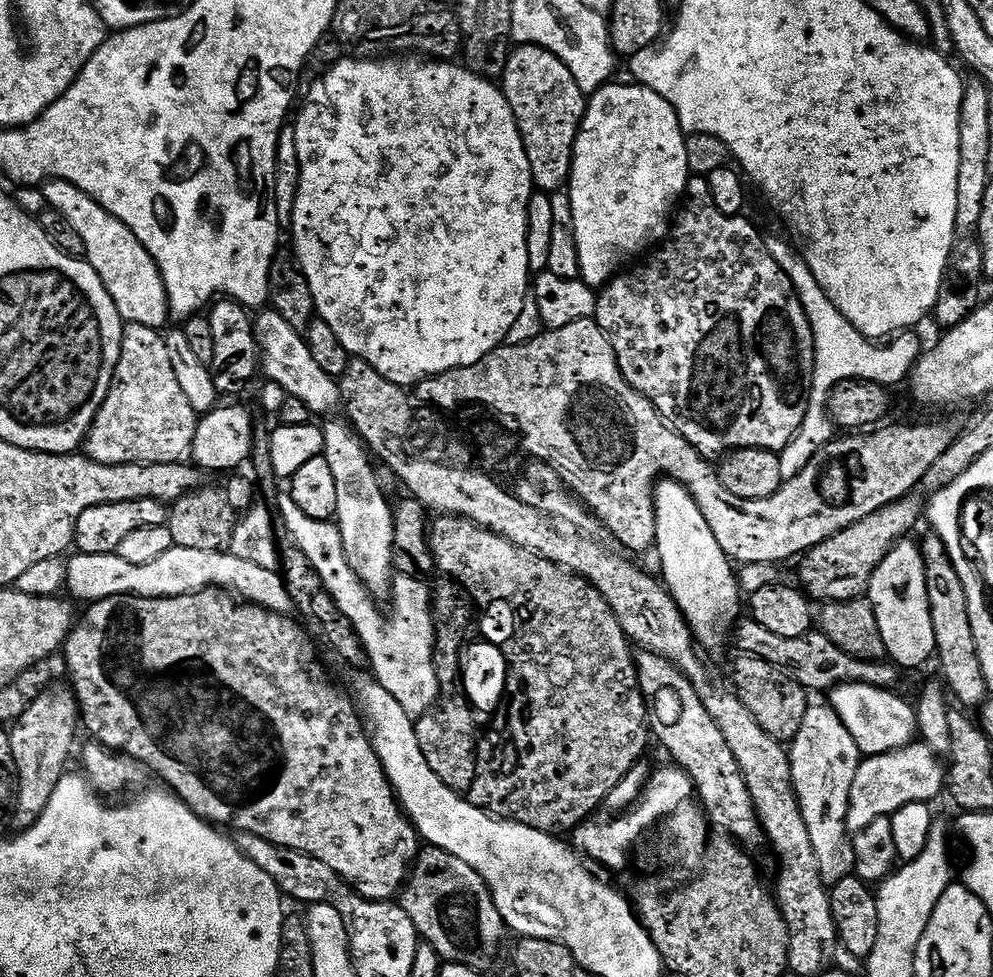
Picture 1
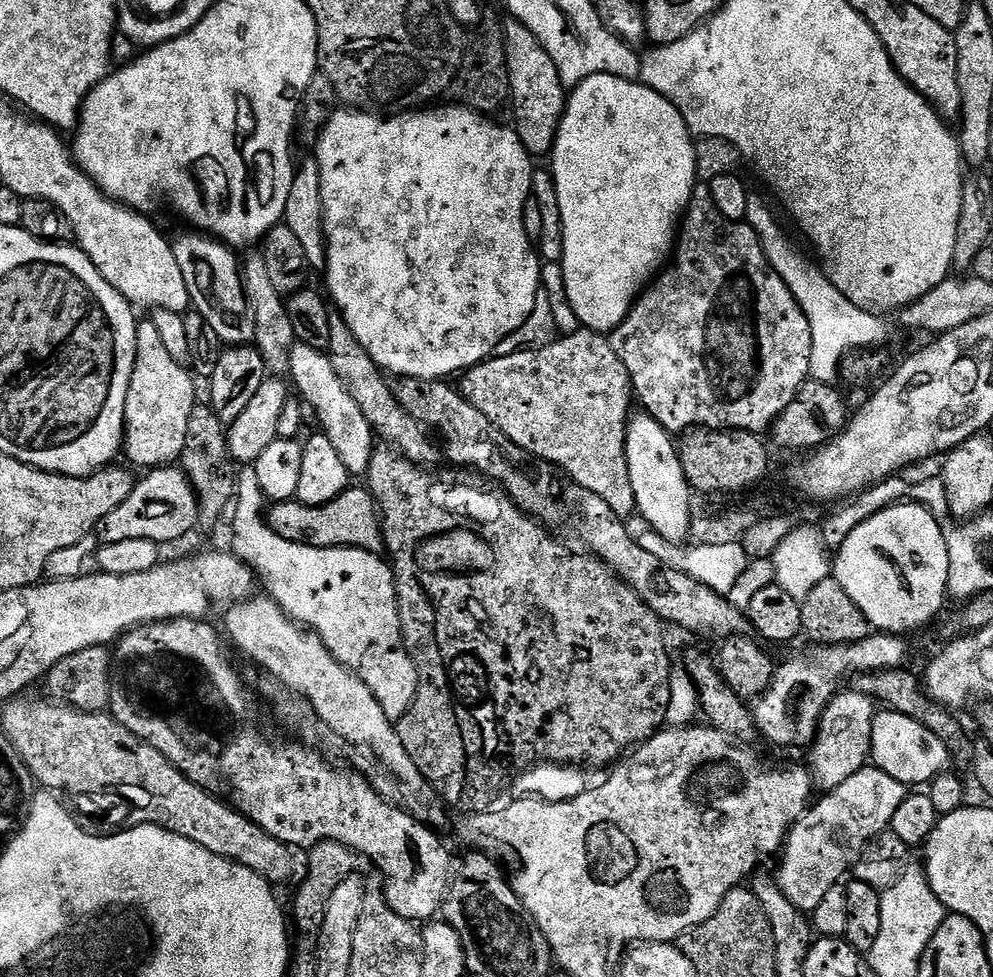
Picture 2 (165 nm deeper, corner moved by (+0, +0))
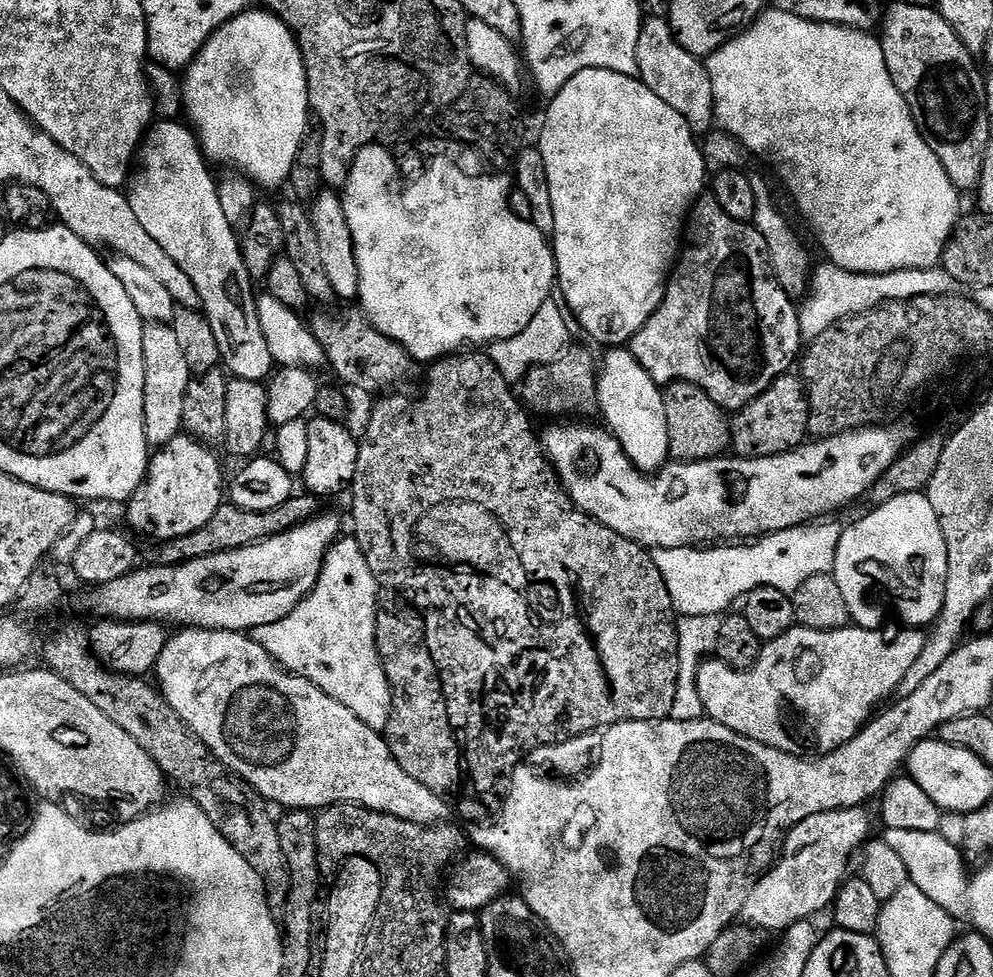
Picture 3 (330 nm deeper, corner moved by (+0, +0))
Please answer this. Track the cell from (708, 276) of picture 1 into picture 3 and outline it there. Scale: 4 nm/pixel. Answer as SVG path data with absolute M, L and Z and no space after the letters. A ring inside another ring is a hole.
M702 194L696 199L686 221L686 244L687 247L681 251L673 267L672 275L668 278L668 288L664 292L658 310L654 310L654 314L646 322L646 326L642 326L642 330L638 330L638 334L634 334L634 338L630 341L630 351L642 366L642 370L646 370L646 374L650 374L650 378L654 378L656 384L667 386L673 380L685 380L698 386L706 394L710 394L710 398L719 408L735 414L750 402L754 402L754 398L761 396L778 377L787 376L793 371L792 363L795 360L797 363L802 352L800 314L793 297L789 296L786 290L782 290L778 278L772 273L772 263L768 261L766 238L762 238L762 234L751 223L730 218L730 214L726 214L726 210L722 210L722 206L718 206L718 198L714 198L710 194Z

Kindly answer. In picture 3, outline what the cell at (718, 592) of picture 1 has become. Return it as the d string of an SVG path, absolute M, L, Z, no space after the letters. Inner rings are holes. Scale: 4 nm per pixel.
M616 346L605 352L608 353L604 360L602 356L599 361L596 374L596 403L602 416L604 412L603 423L620 443L635 468L645 474L655 474L670 460L661 385L656 384L654 378L646 374L646 370L642 370L631 351Z

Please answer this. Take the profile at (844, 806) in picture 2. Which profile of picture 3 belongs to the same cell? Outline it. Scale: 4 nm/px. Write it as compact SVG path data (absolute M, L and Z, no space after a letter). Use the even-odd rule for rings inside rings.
M864 806L839 808L814 814L795 824L782 841L778 859L748 891L743 919L748 919L745 921L757 930L783 934L798 922L812 920L815 912L824 907L825 911L835 901L836 891L846 878L844 871L848 868L848 859L851 856L853 859L869 839L872 820L868 817L868 810Z

